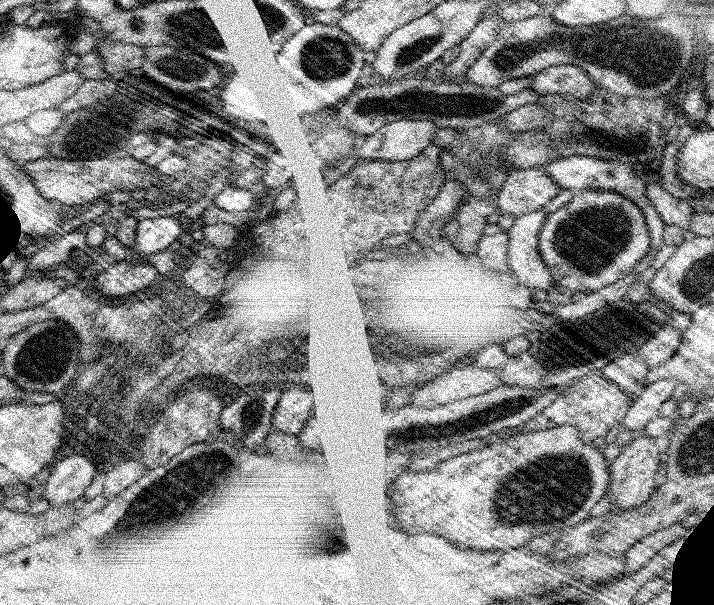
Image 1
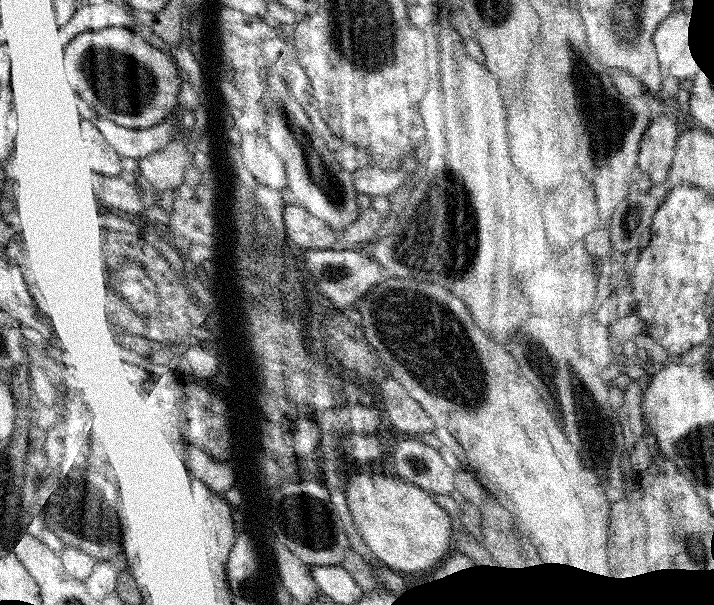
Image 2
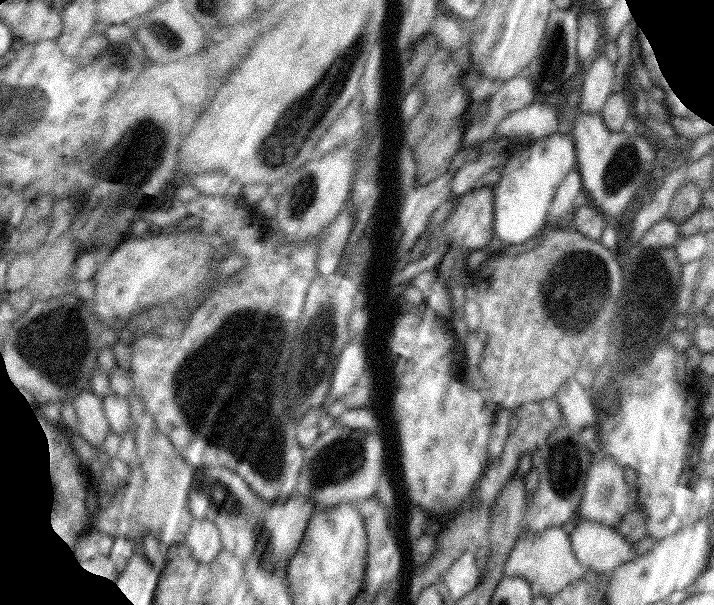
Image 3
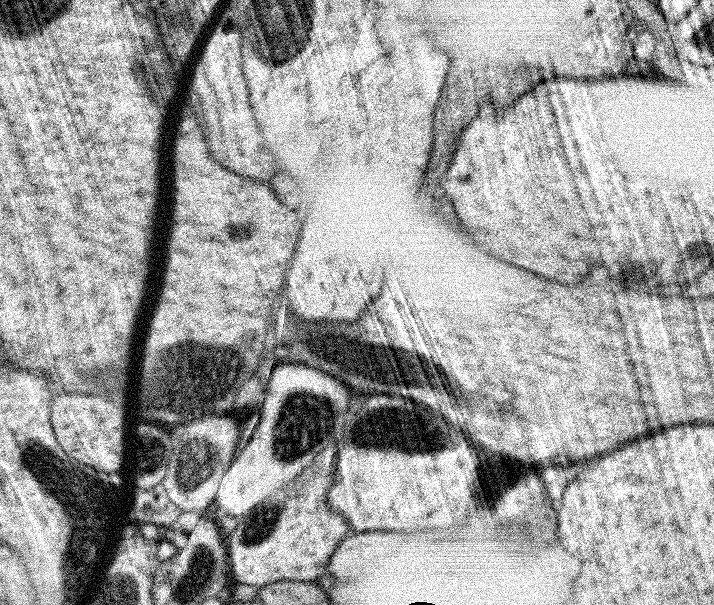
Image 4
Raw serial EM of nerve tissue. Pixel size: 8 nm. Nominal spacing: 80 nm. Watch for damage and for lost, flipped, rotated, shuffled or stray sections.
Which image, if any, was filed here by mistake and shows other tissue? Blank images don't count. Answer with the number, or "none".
4

